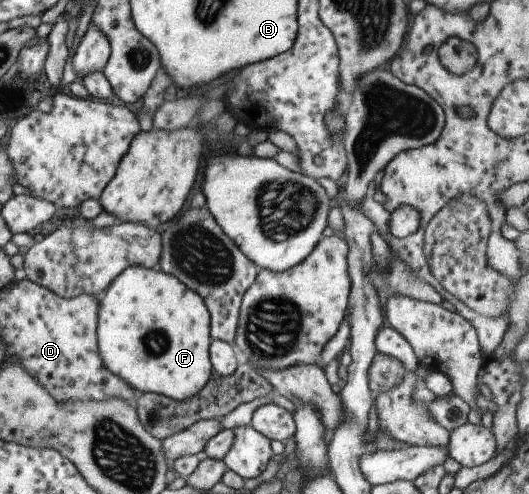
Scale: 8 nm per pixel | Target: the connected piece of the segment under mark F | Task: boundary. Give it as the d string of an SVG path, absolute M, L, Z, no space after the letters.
M134 265L126 268L99 296L97 340L104 366L139 394L158 393L174 400L198 394L213 374L209 346L211 322L204 299L172 274Z

